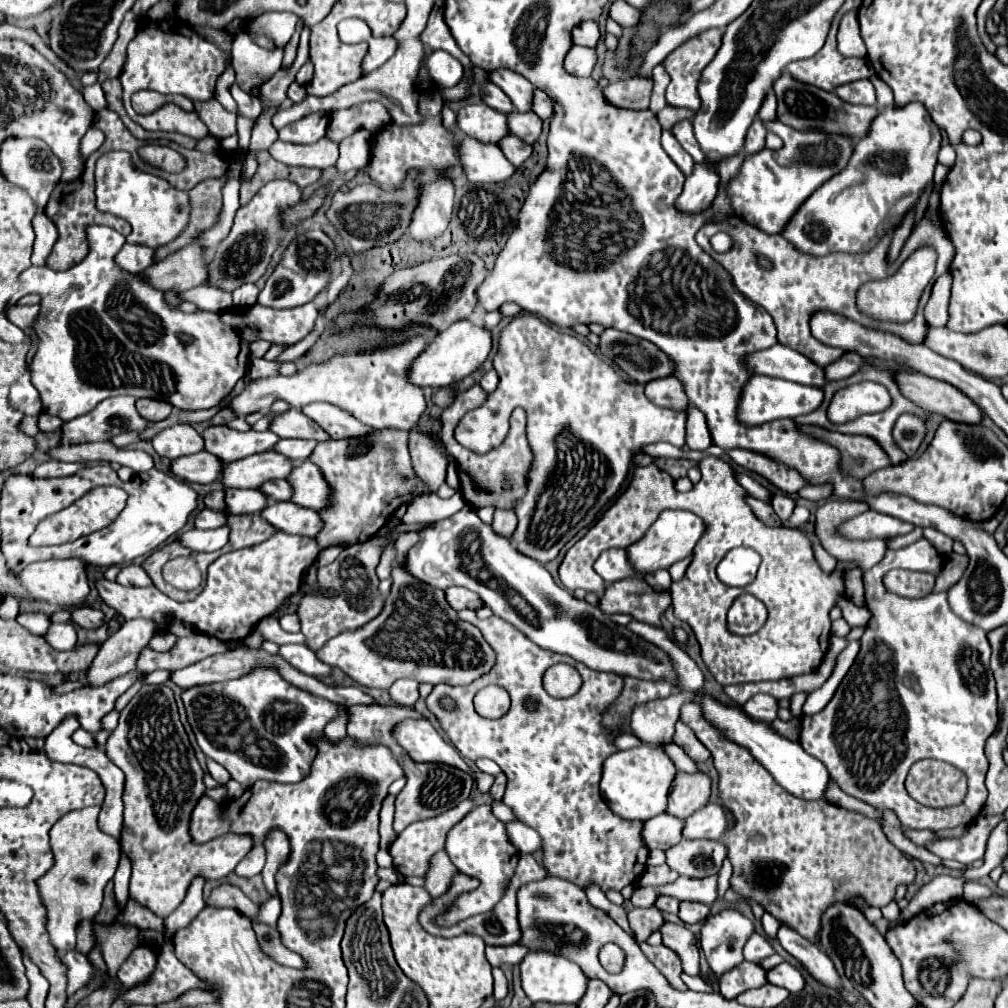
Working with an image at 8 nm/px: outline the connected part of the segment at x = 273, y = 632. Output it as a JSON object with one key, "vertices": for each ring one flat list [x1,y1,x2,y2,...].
{"vertices":[[265,618,257,624,257,630,267,638,267,640,273,640,277,644,305,644,305,636,301,632,297,634,289,634,289,632,283,632,281,626,277,624,277,618]]}

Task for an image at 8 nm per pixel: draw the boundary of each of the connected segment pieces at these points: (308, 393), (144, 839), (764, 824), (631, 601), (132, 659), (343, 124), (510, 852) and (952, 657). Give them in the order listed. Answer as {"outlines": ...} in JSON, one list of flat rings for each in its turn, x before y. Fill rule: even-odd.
{"outlines":[[[415,336,401,346,379,348,365,354,349,352,345,356,335,356,323,364,309,364,295,376,253,380,241,394,237,394,229,402,229,408,235,416,243,418,253,412,267,414,277,398,283,398,299,410,311,402,329,402,337,404,337,408,349,412,369,428,409,430,413,428,413,424,417,424,417,416,423,416,427,408,423,390,415,384,409,384,409,364,413,364,413,360,425,350,425,346,427,344,423,336]],[[143,684,133,700,121,710,119,724,105,744,105,754,125,774,125,812,119,844,133,866,129,896,159,918,167,918,183,902,193,878,221,880,233,872,239,860,251,850,251,837,227,833,203,844,191,840,189,816,197,800,205,794,205,784,203,770,179,722,171,688],[151,794,157,794,159,798,153,800]],[[687,702,687,704,681,708,681,720,695,732,695,736,699,738,699,742,711,752,713,762,715,762,715,768,717,768,717,772,719,772,719,802,725,804,725,806,733,812,733,816,735,816,735,826,729,828,729,830,723,834,721,840,727,844,727,848,729,848,729,854,727,854,727,856,729,856,729,860,731,860,731,864,733,864,731,888,733,888,743,900,747,900,747,902,751,902,751,904,755,904,755,902,763,904,763,908,765,908,767,912,771,912,781,924,791,926,793,930,797,930,797,932,799,932,801,936,805,936,807,940,815,942,815,940,817,940,817,934,819,934,819,928,821,928,821,926,819,926,819,924,821,924,821,912,823,912,829,904,833,904,835,900,849,902,849,896,863,896,871,906,879,906,879,908,881,908,881,906,889,904,889,902,895,898,897,886,901,886,901,884,909,886,909,884,915,880,915,866,907,860,907,856,905,856,903,852,899,852,899,850,885,838,885,834,881,832,879,822,875,822,875,820,871,820,871,818,867,818,867,816,863,816,863,814,857,814,857,812,849,812,849,810,845,810,845,808,839,808,839,806,835,806,835,804,831,804,831,802,827,802,827,800,809,802,809,800,801,800,801,798,797,798,797,796,793,796,793,794,781,790,779,784,773,780,773,776,771,776,765,768,761,768,761,764,757,764,757,760,753,760,753,756,751,756,745,748,741,748,741,746,737,746,737,744,731,744,729,740,725,740,725,738,721,738,721,736,717,734,717,730,701,716,701,708,697,708,695,702]],[[625,578,605,588,599,608,605,614,629,614,639,622,659,626,659,616,671,606,671,592,651,588,643,578]],[[129,620,111,634,99,648,91,668,85,678,89,686,105,684,137,668,137,656,141,648,149,646,149,640,157,634,157,624,153,620]],[[361,102,351,108,331,112,325,138,339,144,341,140,355,134,357,130,373,132,375,128,381,128,381,124,389,124,389,122,391,116,381,102]],[[477,806,473,812,469,812,449,834,447,834,447,846,445,846,451,862,459,868,459,872,477,878,479,880,479,888,463,894,461,898,457,898,453,902,453,906,449,908,447,916,441,916,439,922,449,926,449,924,457,924,471,916,481,914,485,910,491,910,499,900,501,894,505,894,505,888,509,884,509,880,515,874,517,862,519,862,519,852,515,850,515,846,509,842,507,836,507,828,501,820,497,820,491,812,491,806]],[[925,540,885,552,883,560,873,568,863,572,865,584,865,608,871,612,871,618,861,636,861,650,857,662,849,668,843,684,835,692,833,700,817,714,805,716,801,728,801,746,805,752,815,756,825,764,831,778,839,784,843,792,855,796,875,808,889,808,897,814,903,828,913,830,945,830,955,826,967,826,981,812,987,790,985,774,989,768,987,756,983,752,985,740,995,732,999,722,997,712,997,692,993,672,989,668,991,646,981,628,955,616,947,602,947,592,929,594,927,598,903,598,889,592,883,586,883,576,893,568,903,570,921,570,939,576,945,558],[923,758,945,760,967,774,967,796,961,804,953,808,927,808,915,802,905,790,905,776,909,768]]]}

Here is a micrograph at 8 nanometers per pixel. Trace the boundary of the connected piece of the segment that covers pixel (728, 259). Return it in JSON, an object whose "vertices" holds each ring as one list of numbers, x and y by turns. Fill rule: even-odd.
{"vertices":[[733,216,729,220,723,220,723,222,709,222,705,224,699,234,697,234,697,244,707,252,711,254,711,258,715,262,719,262,731,276,735,276,735,286,737,290,747,296,751,302,755,302,757,306,765,308,775,326,777,326,777,338,783,346,789,346,801,354,805,354,807,358,811,358,813,362,817,362,819,366,827,366,831,362,837,360,837,356,843,354,841,348,831,348,831,346,825,346,821,342,817,342,813,336,811,336,811,330,809,330,809,316,815,312,815,310,829,310,829,312,835,312,835,314,841,314,841,316,847,316,863,326,869,326,869,328,877,328,877,330,885,330,885,332,893,332,901,338,905,338,907,342,911,344,923,344,925,342,925,332,929,330,929,324,925,322,923,318,923,308,929,300,929,294,931,294,931,284,925,288,921,300,919,300,919,308,917,308,917,314,913,316,913,320,905,322,905,324,897,324,897,322,887,322,887,324,879,324,879,320,873,320,869,316,863,316,861,310,857,308,857,290,865,284,865,282,871,282,871,280,885,280,889,276,893,276,901,264,919,248,923,246,929,246,937,252,939,256,939,262,937,262,937,268,935,268,935,276,933,280,937,280,943,272,949,270,949,264,955,256,955,248,949,240,949,236,931,226,927,222,927,218,923,218,919,222,919,226,913,230,913,234,909,236,909,240,905,242,899,258,893,262,893,264,887,264,885,260,885,254,887,254,887,248,889,248,889,242,891,242,891,236,885,236,871,252,867,254,827,254,827,256,821,256,819,260,801,260,801,252,797,248,793,248,793,244,789,244,783,236,769,236,765,232,761,232,759,228,743,222,741,218],[717,232,727,232,733,240,735,240,735,246,725,252,725,254,719,254,711,248,709,244,709,238],[763,254,767,256,771,262,773,262,773,268,771,270,761,270,759,264,757,264,757,256]]}

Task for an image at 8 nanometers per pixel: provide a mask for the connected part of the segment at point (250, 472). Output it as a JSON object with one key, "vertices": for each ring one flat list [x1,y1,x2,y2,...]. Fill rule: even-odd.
{"vertices":[[269,450,227,464,221,482,233,482,233,484,225,484,227,488,259,488,263,482,275,478,287,478,293,466,295,466,293,460,289,460,287,456,275,450]]}

